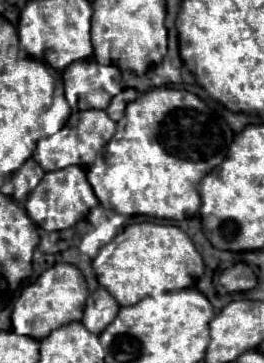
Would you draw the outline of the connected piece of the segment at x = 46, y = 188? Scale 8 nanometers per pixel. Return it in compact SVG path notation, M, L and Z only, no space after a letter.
M69 166L63 170L47 172L43 176L43 180L39 182L39 186L29 194L29 198L25 202L25 208L27 208L27 214L31 216L31 220L47 232L65 230L65 228L75 226L95 206L99 206L99 200L97 200L95 192L89 190L89 182L87 182L85 170L81 166Z

